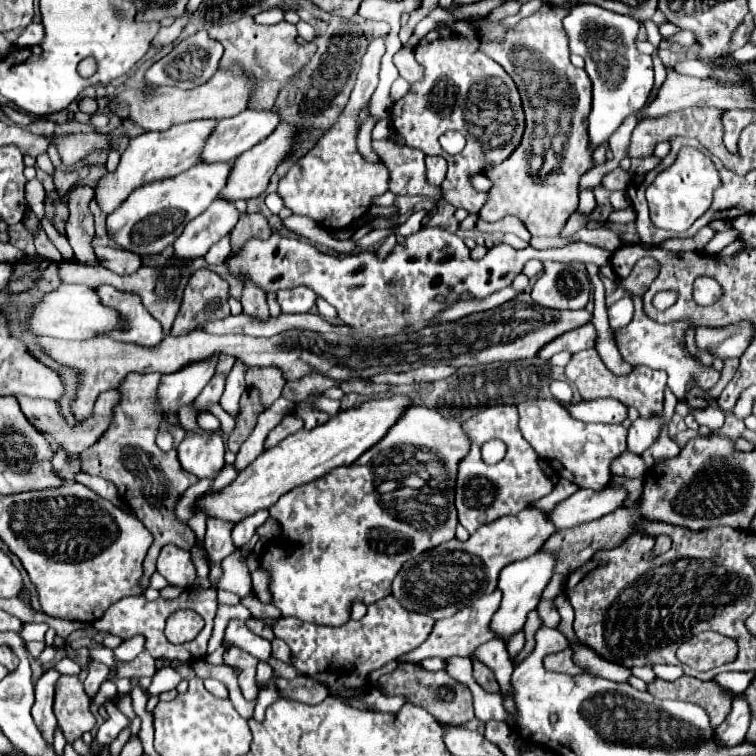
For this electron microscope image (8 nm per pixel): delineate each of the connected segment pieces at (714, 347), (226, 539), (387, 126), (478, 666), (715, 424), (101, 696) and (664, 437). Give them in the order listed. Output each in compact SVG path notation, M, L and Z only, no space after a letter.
M737 322L721 328L699 328L695 340L699 348L713 352L717 358L739 358L755 336L751 322Z
M207 518L207 534L205 534L205 548L209 552L209 558L213 562L211 570L209 570L209 578L215 584L219 574L221 574L221 560L227 558L229 554L233 554L235 544L231 538L231 530L233 530L233 522L221 522L221 518Z
M379 120L375 130L373 130L373 138L389 138L391 134L393 134L391 120Z
M473 658L473 676L475 676L475 680L485 688L485 690L489 690L489 692L497 692L499 690L499 684L497 684L497 680L495 680L495 674L493 674L493 670L489 670L483 662L479 662L477 658Z
M688 405L689 412L695 416L695 420L700 426L707 426L713 432L718 432L723 426L723 412L716 407L705 409L695 409Z
M105 681L98 691L98 694L93 699L95 704L102 705L107 698L112 698L118 694L116 685L112 681Z
M661 432L661 438L659 438L649 450L645 450L641 456L643 456L647 468L651 468L651 466L653 466L655 462L659 462L659 460L677 456L677 452L679 452L679 446L669 438L667 432Z

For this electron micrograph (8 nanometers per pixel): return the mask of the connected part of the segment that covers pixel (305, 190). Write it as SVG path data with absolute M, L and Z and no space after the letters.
M375 38L363 60L357 76L357 84L351 92L351 98L329 132L311 148L303 158L299 158L287 174L279 180L277 194L283 198L285 208L293 214L303 214L319 222L327 230L341 230L353 226L361 216L365 216L373 198L389 190L389 168L383 162L369 162L357 150L357 132L359 132L359 112L371 100L377 82L379 82L379 62L385 54L385 38Z

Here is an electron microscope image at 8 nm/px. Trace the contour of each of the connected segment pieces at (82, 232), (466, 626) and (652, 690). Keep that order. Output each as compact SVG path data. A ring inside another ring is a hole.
M79 186L69 196L69 220L67 220L67 240L75 252L79 264L95 266L99 264L93 254L91 240L95 236L93 214L89 212L89 202L93 200L93 190L89 186Z
M495 590L493 594L485 594L481 596L477 602L473 602L473 606L467 606L465 610L459 610L457 614L453 614L451 618L443 618L437 620L433 634L411 654L401 656L401 660L413 660L413 662L421 662L425 658L451 658L451 656L471 656L475 652L477 646L489 642L489 620L491 614L499 608L499 600L501 600L501 592Z
M681 676L675 682L665 682L655 678L647 684L647 692L655 698L669 698L669 700L689 700L697 702L701 708L705 708L717 726L727 718L731 710L731 692L721 688L715 680L701 682L689 676Z

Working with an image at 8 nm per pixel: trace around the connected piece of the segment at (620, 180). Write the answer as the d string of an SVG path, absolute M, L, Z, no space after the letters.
M613 170L613 172L607 172L601 180L601 186L607 188L607 190L625 190L627 184L629 184L629 174L621 172L621 170Z

